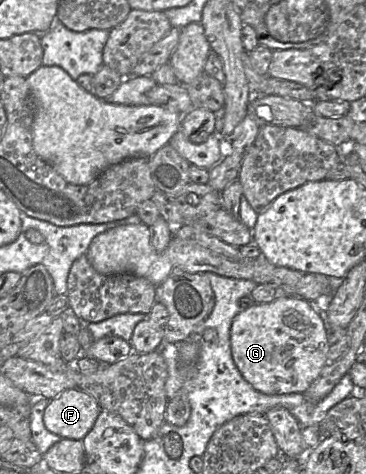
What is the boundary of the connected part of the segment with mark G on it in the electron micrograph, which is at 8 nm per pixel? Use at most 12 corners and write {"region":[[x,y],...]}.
{"region":[[256,303],[230,328],[257,391],[303,394],[328,364],[317,309]]}

